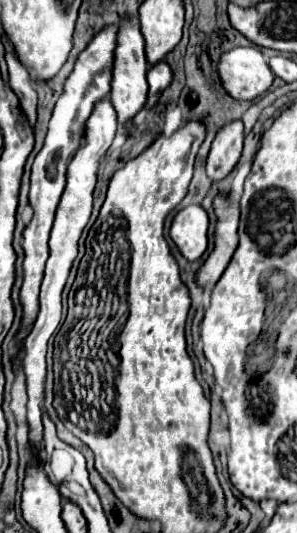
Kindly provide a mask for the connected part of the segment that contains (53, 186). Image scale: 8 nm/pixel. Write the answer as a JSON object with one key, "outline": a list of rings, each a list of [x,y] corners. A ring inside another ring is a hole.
{"outline":[[[109,24],[105,26],[91,42],[89,46],[79,54],[77,62],[75,62],[75,70],[71,72],[71,76],[65,82],[65,90],[61,94],[61,98],[55,104],[53,116],[49,120],[49,132],[45,138],[45,146],[41,148],[41,152],[37,154],[35,162],[33,162],[33,172],[31,172],[31,190],[29,190],[29,202],[33,206],[33,218],[29,222],[29,226],[23,232],[23,250],[25,250],[25,280],[23,280],[23,288],[21,288],[21,302],[23,302],[23,328],[17,334],[17,348],[23,348],[23,340],[27,338],[35,316],[39,312],[39,286],[43,280],[43,270],[45,270],[45,262],[49,256],[49,248],[47,248],[47,240],[49,240],[49,230],[53,224],[53,216],[55,216],[55,208],[59,204],[61,192],[65,188],[65,172],[67,172],[67,164],[73,158],[73,154],[77,152],[77,148],[81,146],[81,134],[85,128],[87,118],[93,112],[93,106],[97,100],[105,98],[111,90],[111,78],[113,78],[113,52],[115,52],[115,44],[117,44],[117,24]]]}

